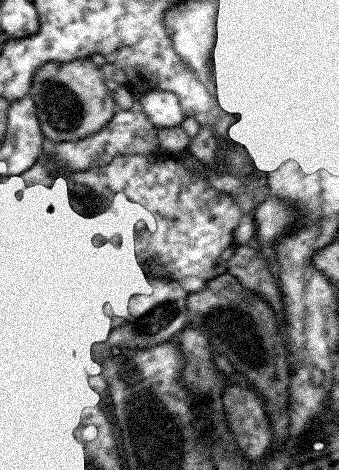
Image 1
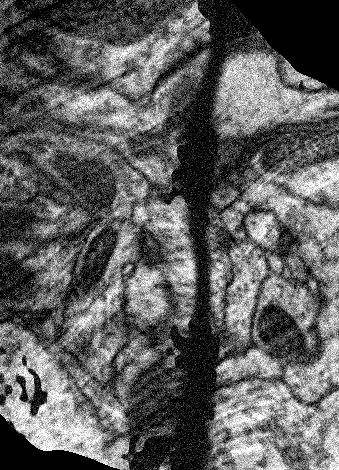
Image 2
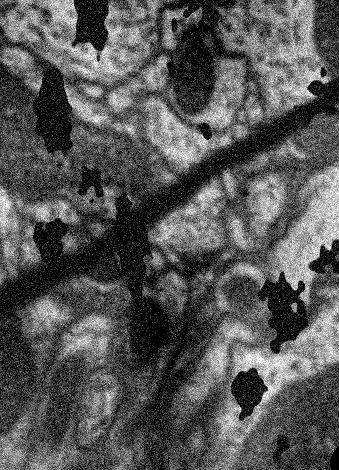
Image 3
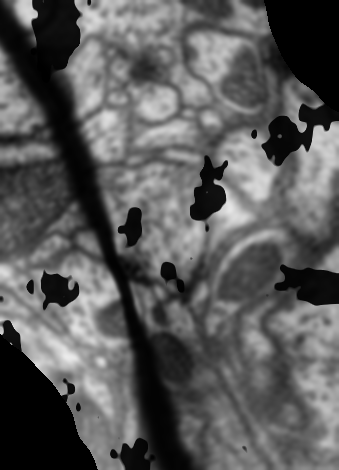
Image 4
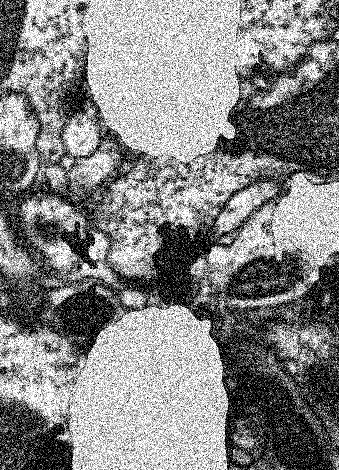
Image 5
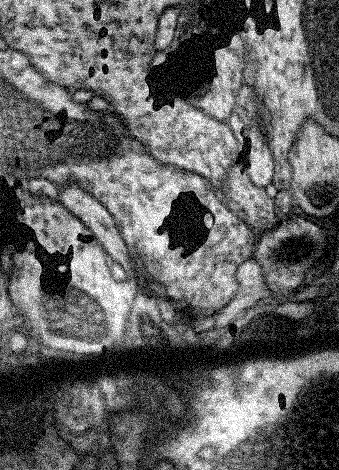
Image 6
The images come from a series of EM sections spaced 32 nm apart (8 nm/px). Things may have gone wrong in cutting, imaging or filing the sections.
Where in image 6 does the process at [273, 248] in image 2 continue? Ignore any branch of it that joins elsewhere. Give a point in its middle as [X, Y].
[261, 166]

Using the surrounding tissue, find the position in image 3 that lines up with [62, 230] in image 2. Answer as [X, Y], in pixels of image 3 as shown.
[86, 324]

